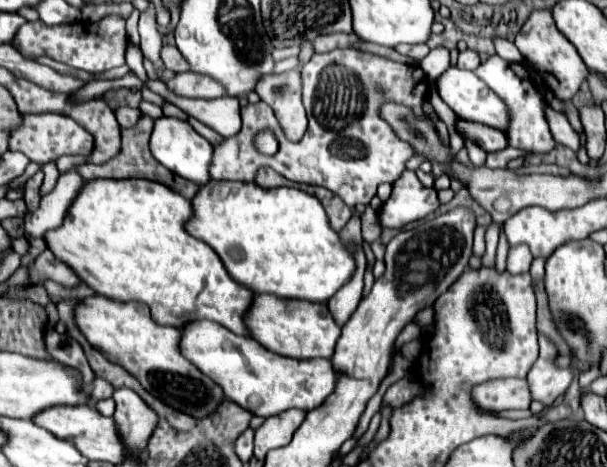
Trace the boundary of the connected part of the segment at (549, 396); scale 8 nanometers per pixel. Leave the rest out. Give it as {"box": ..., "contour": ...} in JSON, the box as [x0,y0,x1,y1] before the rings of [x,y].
{"box":[528,337,572,407],"contour":[[[540,337],[540,357],[528,373],[528,387],[532,401],[540,401],[544,407],[550,407],[572,383],[572,371],[556,369],[554,359],[554,345],[546,337]]]}

